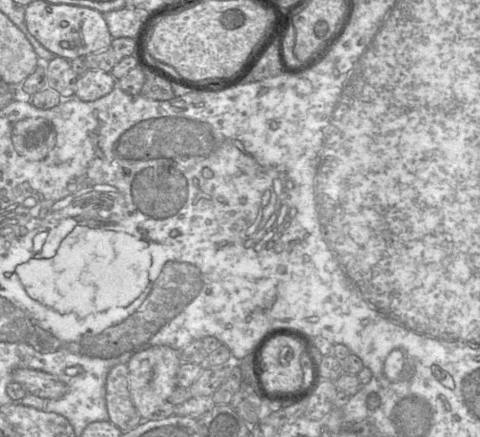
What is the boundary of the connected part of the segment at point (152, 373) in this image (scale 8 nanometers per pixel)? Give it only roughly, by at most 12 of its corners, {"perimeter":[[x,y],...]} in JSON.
{"perimeter":[[158,345],[127,366],[130,398],[142,420],[177,387],[180,351]]}

